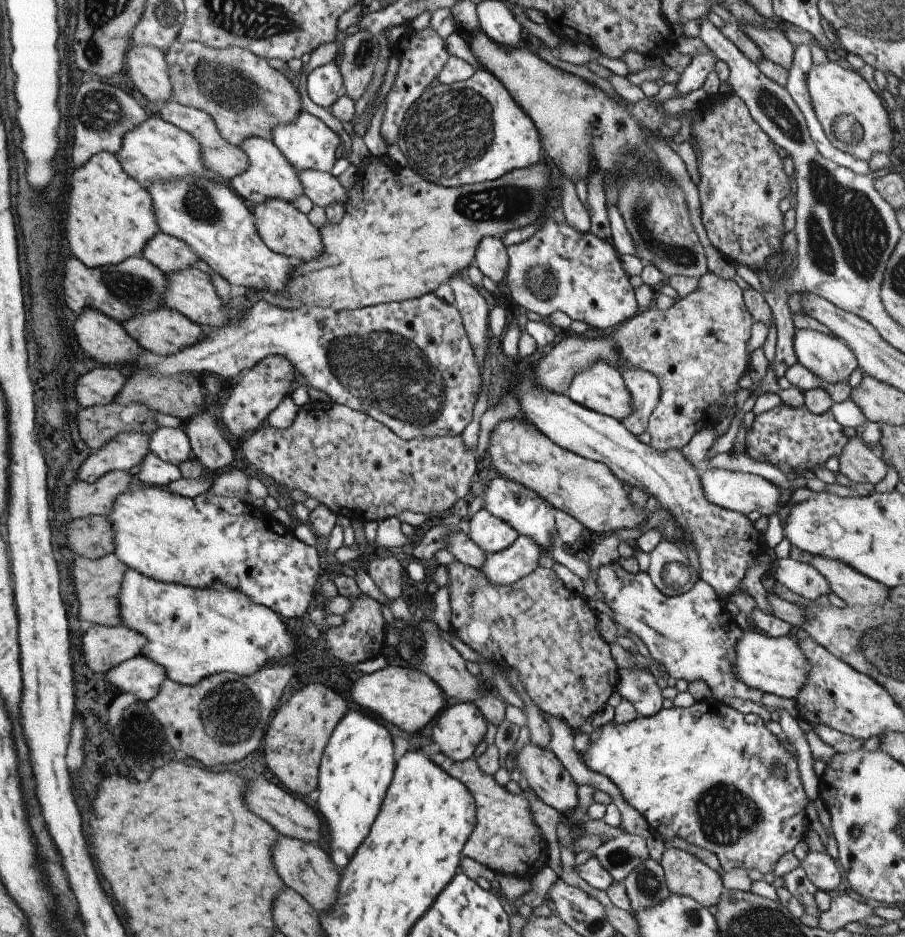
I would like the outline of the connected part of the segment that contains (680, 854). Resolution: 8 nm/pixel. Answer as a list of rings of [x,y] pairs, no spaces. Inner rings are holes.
[[[668,848],[659,863],[670,893],[689,896],[706,908],[722,900],[721,876],[696,856],[678,848]]]

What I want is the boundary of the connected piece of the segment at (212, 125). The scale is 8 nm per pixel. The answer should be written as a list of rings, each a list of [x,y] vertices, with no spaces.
[[[176,101],[164,102],[164,104],[158,105],[160,109],[158,114],[160,114],[162,120],[174,124],[174,126],[185,130],[188,134],[192,134],[200,142],[200,146],[202,146],[202,162],[210,172],[220,174],[222,178],[229,180],[234,176],[244,174],[248,170],[250,158],[244,154],[242,148],[234,146],[222,138],[220,132],[218,132],[216,122],[214,122],[214,118],[210,114],[194,107],[186,107]]]

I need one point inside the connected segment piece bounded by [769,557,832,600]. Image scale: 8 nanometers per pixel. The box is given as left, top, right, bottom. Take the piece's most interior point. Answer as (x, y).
(803, 579)

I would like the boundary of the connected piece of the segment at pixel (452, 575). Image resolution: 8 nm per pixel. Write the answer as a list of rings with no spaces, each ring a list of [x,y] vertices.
[[[460,561],[446,565],[450,591],[451,628],[470,648],[494,664],[514,668],[528,696],[538,708],[550,716],[566,721],[576,730],[587,719],[604,709],[618,686],[618,666],[608,644],[597,628],[598,618],[587,598],[570,591],[553,569],[538,567],[534,572],[510,584],[500,586],[490,582],[483,572]]]

